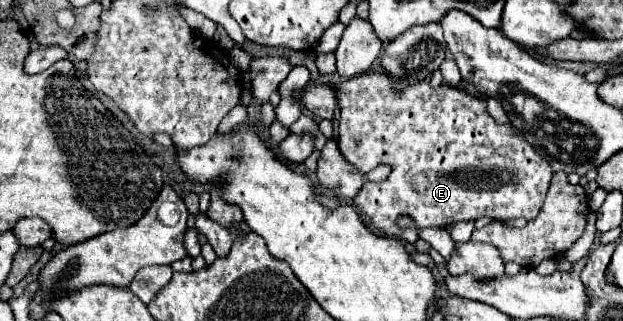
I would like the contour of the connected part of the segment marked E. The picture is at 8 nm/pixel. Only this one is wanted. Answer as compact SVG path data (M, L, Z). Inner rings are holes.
M369 73L369 75L359 75L353 79L347 79L345 83L341 83L337 87L337 97L339 97L339 107L341 107L341 121L339 121L339 151L343 153L343 157L359 171L359 173L369 173L371 169L375 169L381 163L387 163L391 167L391 173L385 181L373 183L373 181L365 181L363 189L359 191L359 195L353 199L353 205L365 215L365 219L371 223L371 227L387 237L395 237L399 241L407 241L407 243L415 243L419 229L423 227L447 227L459 221L475 221L479 217L497 217L497 219L515 219L515 217L525 217L527 221L531 221L533 217L537 217L537 213L541 211L545 193L549 189L553 171L551 165L525 141L525 137L521 137L521 133L517 129L513 129L513 125L505 123L499 125L493 121L493 117L487 113L485 109L485 101L477 99L457 87L449 87L449 85L439 85L439 87L431 87L427 81L421 81L417 85L411 85L409 89L397 93L391 89L391 79L385 77L383 73ZM401 215L407 215L413 223L409 227L401 227L397 223L397 219Z

